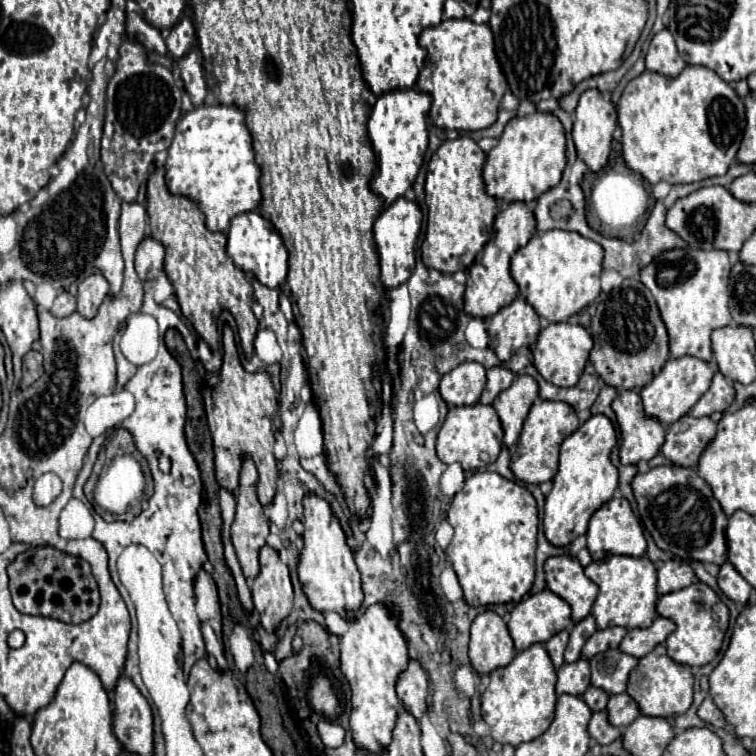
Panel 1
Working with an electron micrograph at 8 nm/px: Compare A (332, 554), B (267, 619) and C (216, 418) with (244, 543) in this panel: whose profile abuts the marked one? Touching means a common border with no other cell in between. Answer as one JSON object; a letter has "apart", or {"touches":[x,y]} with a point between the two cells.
{"A":"apart","B":{"touches":[259,561]},"C":{"touches":[257,474]}}

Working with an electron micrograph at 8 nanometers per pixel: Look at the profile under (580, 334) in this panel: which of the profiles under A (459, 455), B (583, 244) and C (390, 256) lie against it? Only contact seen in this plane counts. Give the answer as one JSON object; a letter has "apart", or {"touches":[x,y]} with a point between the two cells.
{"A":"apart","B":{"touches":[558,321]},"C":"apart"}

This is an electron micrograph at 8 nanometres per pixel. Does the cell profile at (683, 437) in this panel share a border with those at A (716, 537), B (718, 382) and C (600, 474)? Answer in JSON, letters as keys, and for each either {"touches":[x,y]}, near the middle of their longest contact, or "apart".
{"A":{"touches":[682,466]},"B":{"touches":[698,416]},"C":"apart"}

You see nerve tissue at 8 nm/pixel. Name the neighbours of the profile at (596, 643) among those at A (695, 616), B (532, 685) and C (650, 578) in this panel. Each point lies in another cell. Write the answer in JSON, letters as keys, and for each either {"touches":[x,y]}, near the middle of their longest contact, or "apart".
{"A":"apart","B":"apart","C":{"touches":[612,626]}}

